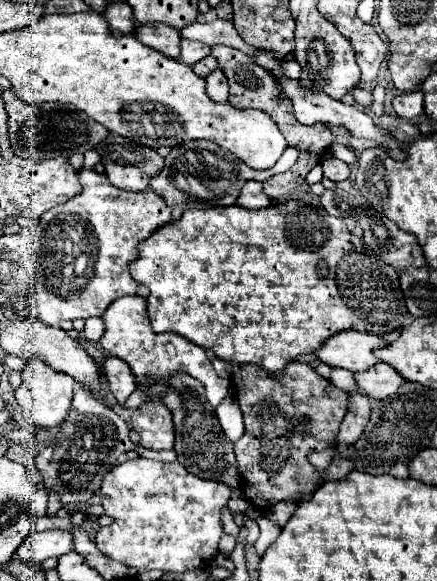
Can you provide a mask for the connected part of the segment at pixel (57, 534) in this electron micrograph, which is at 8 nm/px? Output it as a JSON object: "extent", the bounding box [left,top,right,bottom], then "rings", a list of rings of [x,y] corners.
{"extent":[17,530,73,562],"rings":[[[33,530],[17,550],[21,558],[29,558],[35,562],[43,562],[51,556],[63,556],[73,550],[73,536],[65,530]]]}

